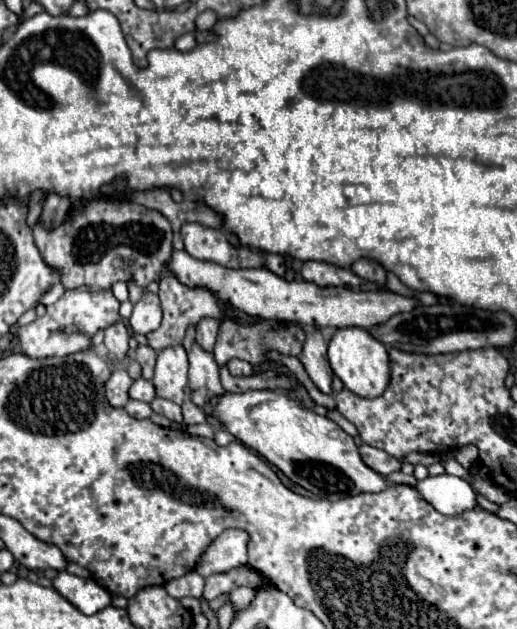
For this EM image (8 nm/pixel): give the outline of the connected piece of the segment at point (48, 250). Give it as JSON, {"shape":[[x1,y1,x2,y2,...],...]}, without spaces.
{"shape":[[115,198,92,200,84,211,72,211,54,231,44,231,36,225,34,243,46,265,60,273,66,291,86,287,94,293,110,291,118,281,146,287,162,279,168,275,168,263,174,251,170,233,154,233,154,211]]}

